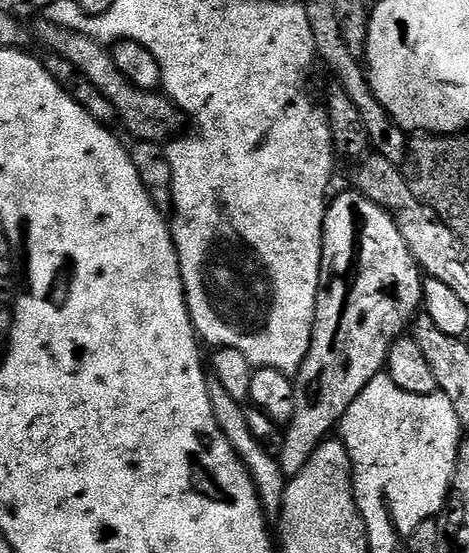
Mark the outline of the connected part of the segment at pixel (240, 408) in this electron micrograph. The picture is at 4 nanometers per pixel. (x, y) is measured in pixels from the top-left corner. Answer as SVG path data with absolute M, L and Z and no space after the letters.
M213 376L208 377L207 391L213 408L213 416L217 416L217 428L221 428L225 440L229 440L233 452L237 452L241 464L249 472L259 497L259 503L263 505L263 513L267 515L268 519L278 519L285 500L285 488L289 481L284 463L276 455L265 452L265 448L261 448L261 444L253 436L253 431L249 429L244 403L233 400L233 396L229 396L228 390L221 385L221 380L217 380Z

